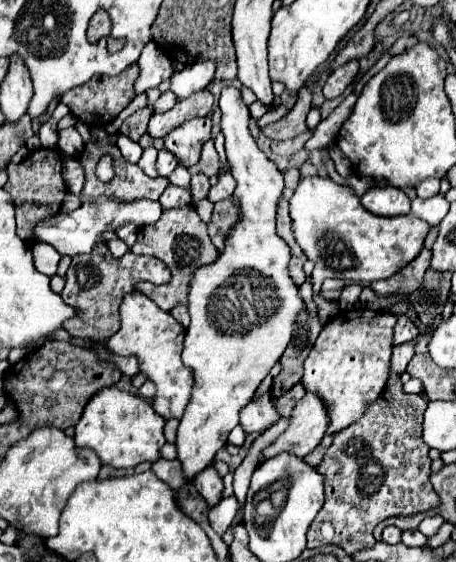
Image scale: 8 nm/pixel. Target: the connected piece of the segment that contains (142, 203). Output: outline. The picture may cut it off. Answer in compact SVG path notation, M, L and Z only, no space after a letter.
M101 200L99 204L87 204L83 202L83 206L75 212L69 214L57 214L51 216L43 222L39 222L33 228L33 236L37 242L45 242L51 244L61 256L75 256L75 254L83 254L83 252L91 252L91 248L99 242L99 234L105 230L115 230L117 226L125 224L125 222L135 222L137 226L143 224L151 224L155 220L159 220L163 208L159 202L153 200L135 200L131 204L115 204L113 200Z

